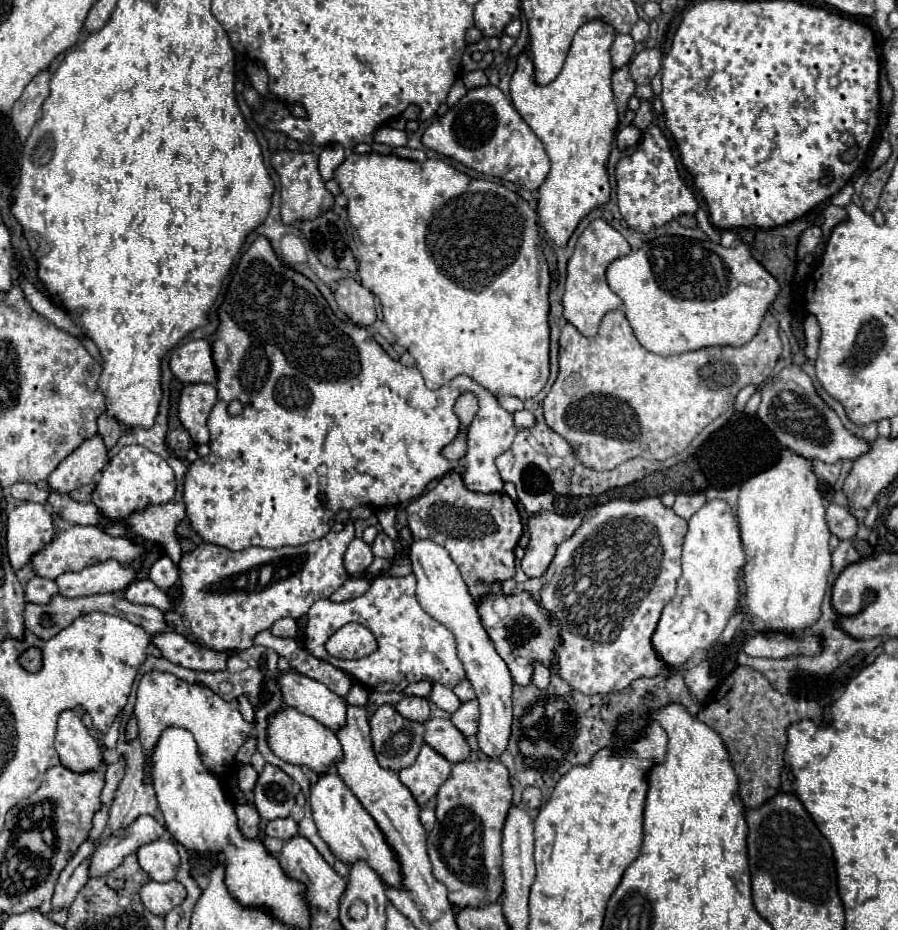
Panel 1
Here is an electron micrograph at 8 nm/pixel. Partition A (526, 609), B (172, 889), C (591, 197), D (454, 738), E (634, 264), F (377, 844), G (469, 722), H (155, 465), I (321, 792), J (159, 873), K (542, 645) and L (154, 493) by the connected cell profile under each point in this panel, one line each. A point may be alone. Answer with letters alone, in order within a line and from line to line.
A K
B
C
D
E
F I
G
H L
J

